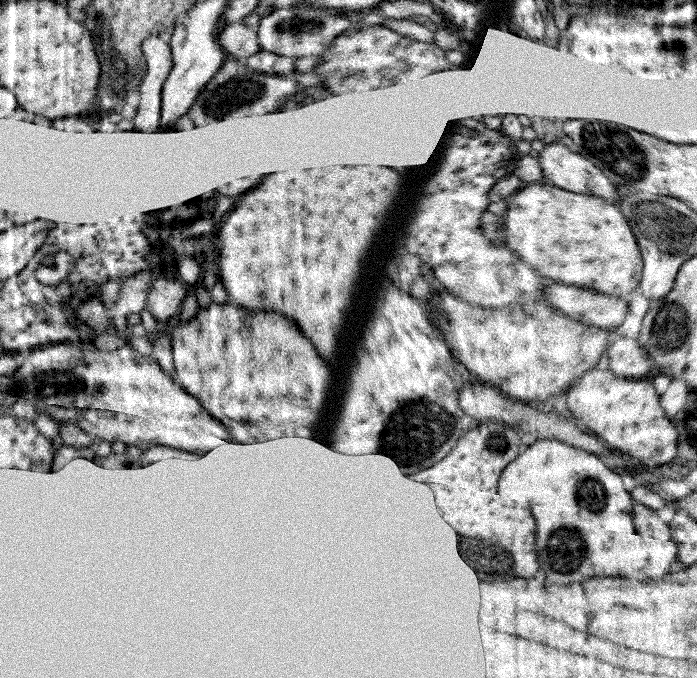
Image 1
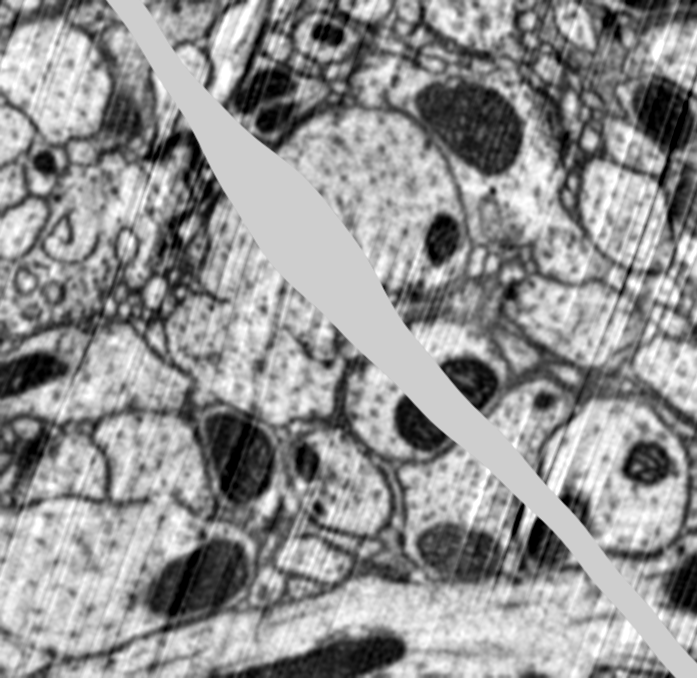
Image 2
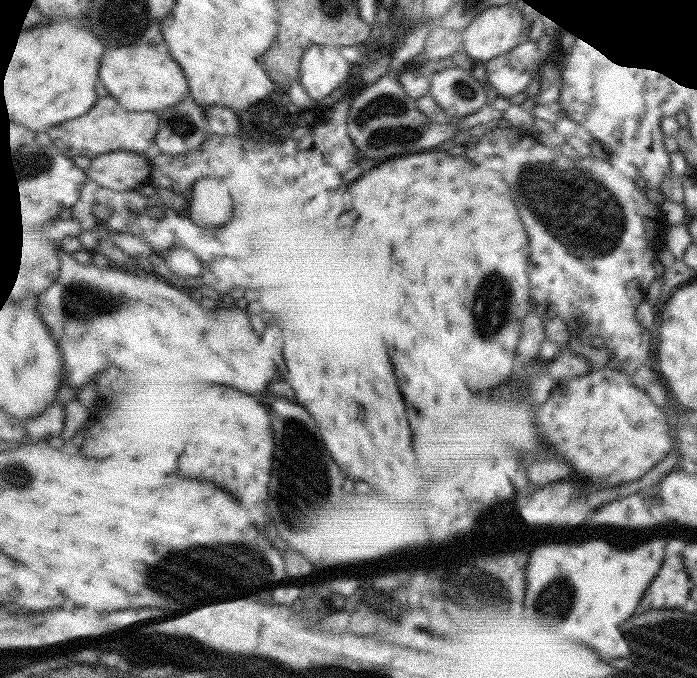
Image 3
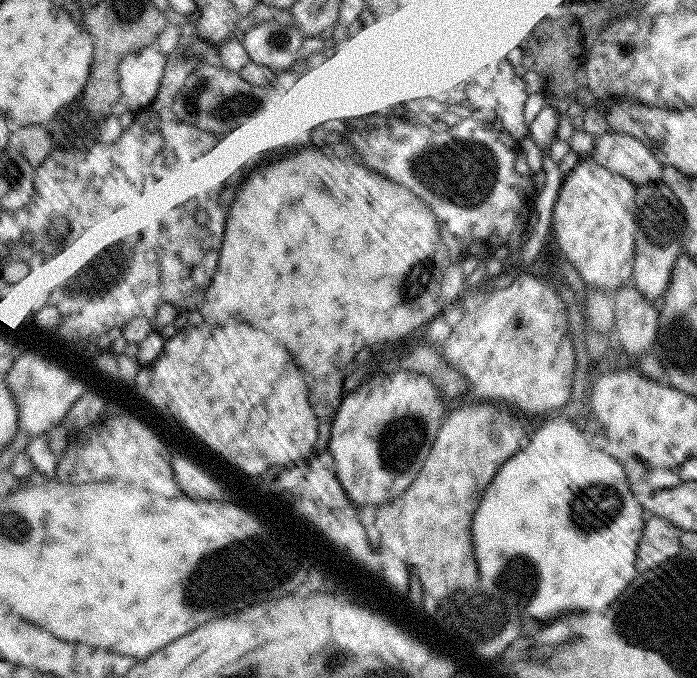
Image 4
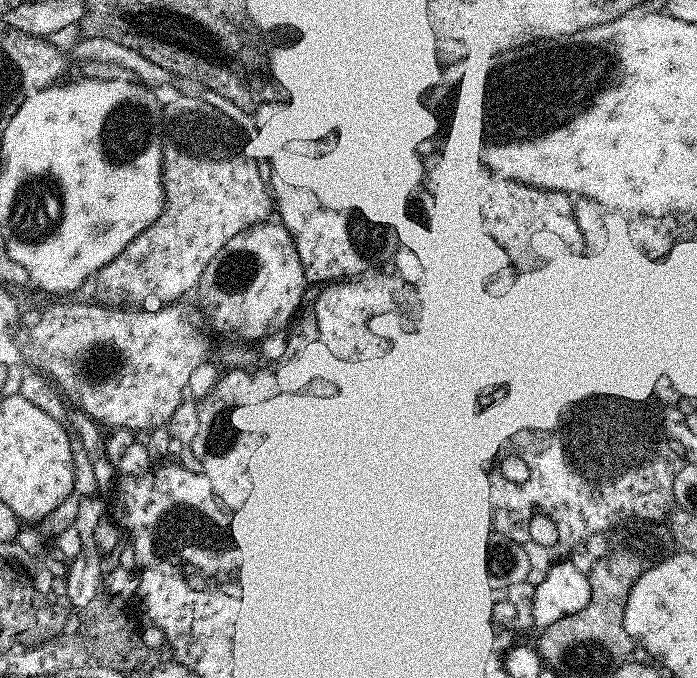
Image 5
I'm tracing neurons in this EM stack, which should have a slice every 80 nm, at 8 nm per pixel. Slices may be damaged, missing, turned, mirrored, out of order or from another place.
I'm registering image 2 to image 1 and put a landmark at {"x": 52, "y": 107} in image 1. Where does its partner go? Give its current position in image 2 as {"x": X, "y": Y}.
{"x": 70, "y": 136}

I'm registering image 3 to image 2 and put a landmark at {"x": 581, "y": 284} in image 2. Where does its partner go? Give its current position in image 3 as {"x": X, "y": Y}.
{"x": 632, "y": 398}

